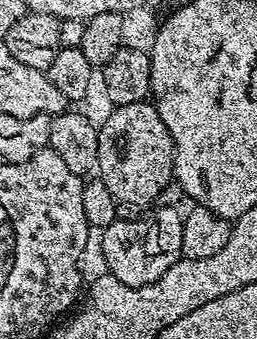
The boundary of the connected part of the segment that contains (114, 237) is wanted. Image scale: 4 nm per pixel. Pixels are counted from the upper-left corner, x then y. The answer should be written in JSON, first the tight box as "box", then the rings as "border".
{"box":[102,205,183,287],"border":[[[158,205],[139,215],[142,215],[139,219],[119,217],[112,225],[102,228],[108,274],[116,277],[116,281],[124,281],[124,285],[129,287],[143,287],[160,281],[160,277],[164,277],[164,273],[168,273],[168,269],[172,269],[172,265],[182,258],[183,212],[178,207]]]}

